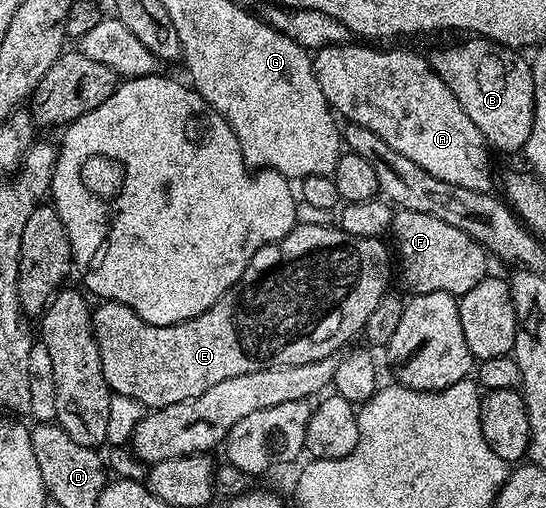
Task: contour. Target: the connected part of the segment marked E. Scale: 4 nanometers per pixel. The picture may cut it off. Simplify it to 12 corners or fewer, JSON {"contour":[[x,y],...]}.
{"contour":[[295,224],[208,311],[90,318],[147,410],[335,356],[388,292],[385,240]]}

